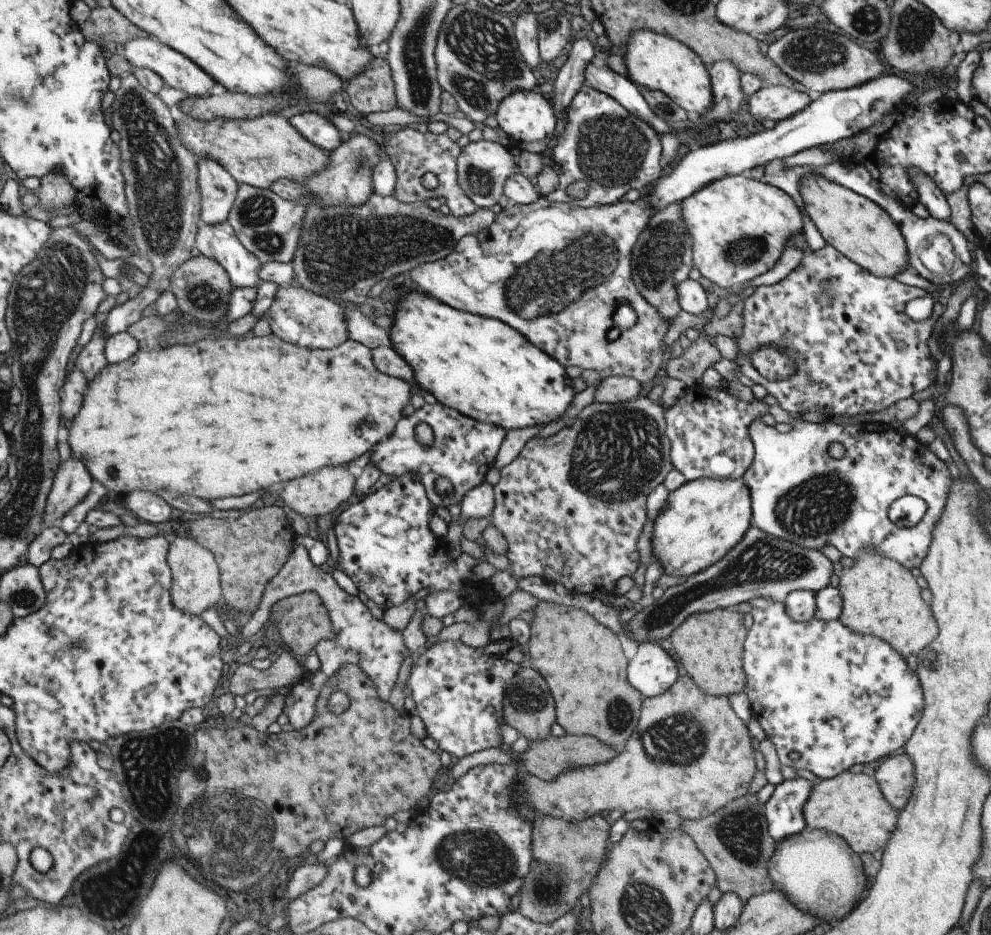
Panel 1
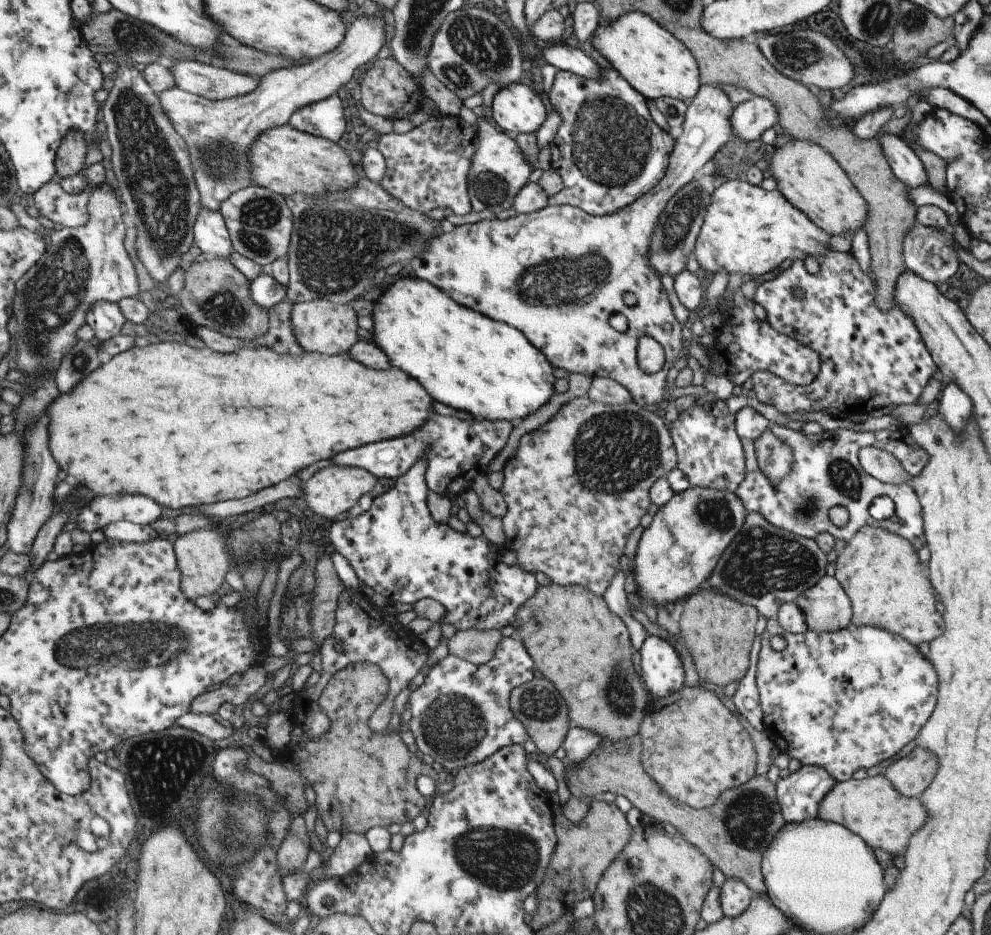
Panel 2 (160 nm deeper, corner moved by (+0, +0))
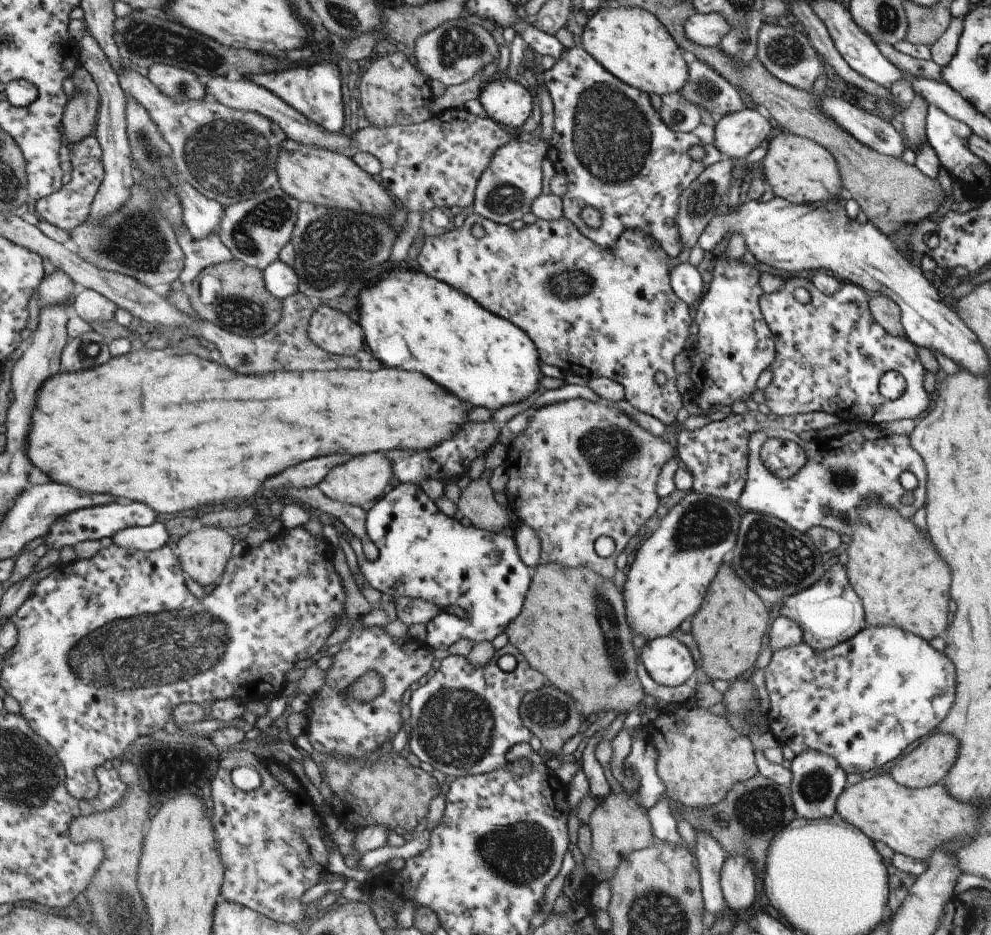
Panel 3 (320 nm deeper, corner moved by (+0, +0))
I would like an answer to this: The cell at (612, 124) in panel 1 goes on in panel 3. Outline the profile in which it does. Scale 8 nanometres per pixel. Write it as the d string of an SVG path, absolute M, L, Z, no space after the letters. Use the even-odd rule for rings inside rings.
M581 47L563 50L554 66L542 72L542 80L551 98L553 118L546 158L555 173L563 174L566 180L565 194L561 198L562 215L580 224L581 210L588 206L595 208L600 213L601 224L595 230L586 228L583 234L601 248L613 248L621 230L637 228L641 234L651 236L670 260L679 256L682 250L675 226L677 198L699 176L699 172L719 161L719 150L711 143L703 143L692 133L669 130L658 112L653 110L647 95L617 80ZM692 146L703 148L704 155L699 161L692 160L688 154Z

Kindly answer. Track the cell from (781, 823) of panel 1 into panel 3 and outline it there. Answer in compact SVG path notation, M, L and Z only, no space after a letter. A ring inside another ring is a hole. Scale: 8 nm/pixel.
M805 750L795 755L789 764L791 780L788 784L791 806L797 817L805 819L830 818L835 813L833 806L841 790L845 788L845 772L837 766L831 756L825 756L815 750Z

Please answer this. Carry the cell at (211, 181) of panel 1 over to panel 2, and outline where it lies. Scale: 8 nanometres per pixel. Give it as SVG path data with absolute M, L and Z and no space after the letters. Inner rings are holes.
M379 13L355 19L346 30L343 40L328 53L305 64L262 76L257 88L246 95L210 101L175 86L156 94L162 111L186 144L201 206L217 211L220 202L230 194L254 184L250 175L248 152L261 133L287 124L290 114L299 107L329 98L339 86L351 84L363 64L371 62L386 44Z

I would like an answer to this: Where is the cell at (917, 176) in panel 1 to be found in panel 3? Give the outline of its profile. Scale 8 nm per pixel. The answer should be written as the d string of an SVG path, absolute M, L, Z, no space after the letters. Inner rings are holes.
M821 96L819 108L823 110L827 118L835 120L839 128L851 134L857 142L861 142L877 153L899 158L899 154L907 149L901 134L891 124L849 104L847 100L833 98L833 96Z

